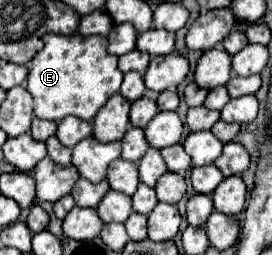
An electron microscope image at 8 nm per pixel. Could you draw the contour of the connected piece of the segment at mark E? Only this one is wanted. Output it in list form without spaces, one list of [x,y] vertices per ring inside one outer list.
[[[46,34],[44,48],[30,60],[26,90],[34,98],[34,114],[40,120],[60,122],[66,116],[92,120],[106,100],[120,90],[122,72],[118,70],[118,56],[106,52],[108,40],[104,36],[62,36]]]

